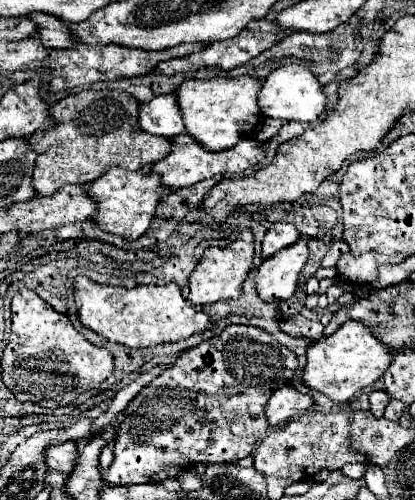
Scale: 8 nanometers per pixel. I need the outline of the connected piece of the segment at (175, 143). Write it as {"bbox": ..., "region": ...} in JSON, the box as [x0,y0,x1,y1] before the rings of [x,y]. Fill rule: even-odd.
{"bbox":[151,134,265,190],"region":[[[179,134],[179,136],[171,138],[171,152],[165,158],[161,158],[159,162],[155,162],[151,166],[151,170],[161,176],[161,186],[163,188],[179,190],[179,188],[193,186],[193,184],[197,184],[201,180],[213,178],[215,174],[237,174],[241,170],[247,170],[247,168],[255,166],[263,158],[265,158],[263,144],[259,144],[253,138],[241,140],[241,144],[229,148],[229,152],[205,152],[191,136]]]}

